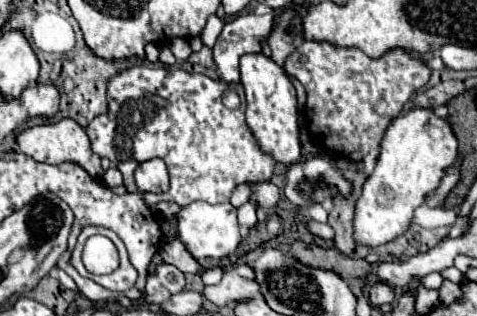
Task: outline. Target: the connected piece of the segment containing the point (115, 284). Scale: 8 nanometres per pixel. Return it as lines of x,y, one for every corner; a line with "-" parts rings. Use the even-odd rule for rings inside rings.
83,227
81,235
79,235
79,239
77,239
77,245
75,245
71,263
73,263
73,267
75,267
83,277
89,277
89,279
93,279
95,283
99,283
99,285
103,285
105,289
111,289
111,291
127,291
127,289
133,287
133,281
137,279
137,271
135,271
135,267
129,263
129,257
127,257
127,251
125,251
123,241
121,241
111,229
105,229
105,227
-
97,233
109,237
109,239
115,243
115,247
117,247
117,251
119,251
119,259
121,259
119,267
117,267
113,273
101,275
101,277
99,277
99,275
91,275
91,273
83,267
83,261
81,261
81,251
83,251
83,245
85,245
87,237
97,235

